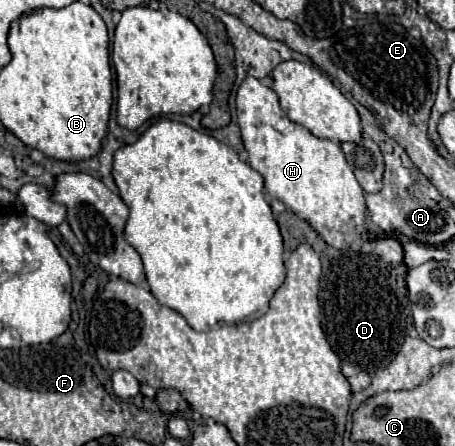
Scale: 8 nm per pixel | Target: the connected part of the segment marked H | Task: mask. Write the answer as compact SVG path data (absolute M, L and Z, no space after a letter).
M254 77L244 79L242 85L238 87L236 115L238 115L238 125L242 131L242 143L244 143L244 149L248 151L248 163L254 171L258 171L264 177L264 193L272 199L280 199L292 213L296 213L300 219L308 221L328 245L332 245L336 249L368 251L368 241L364 241L364 235L366 235L364 193L350 169L340 145L334 141L328 141L328 139L318 139L306 127L290 121L278 105L278 95Z

